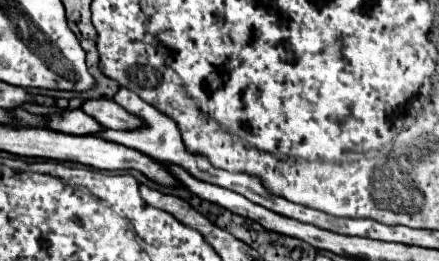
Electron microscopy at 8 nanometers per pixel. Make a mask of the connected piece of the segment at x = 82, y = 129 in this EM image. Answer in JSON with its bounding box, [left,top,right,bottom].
[50,110,102,136]

